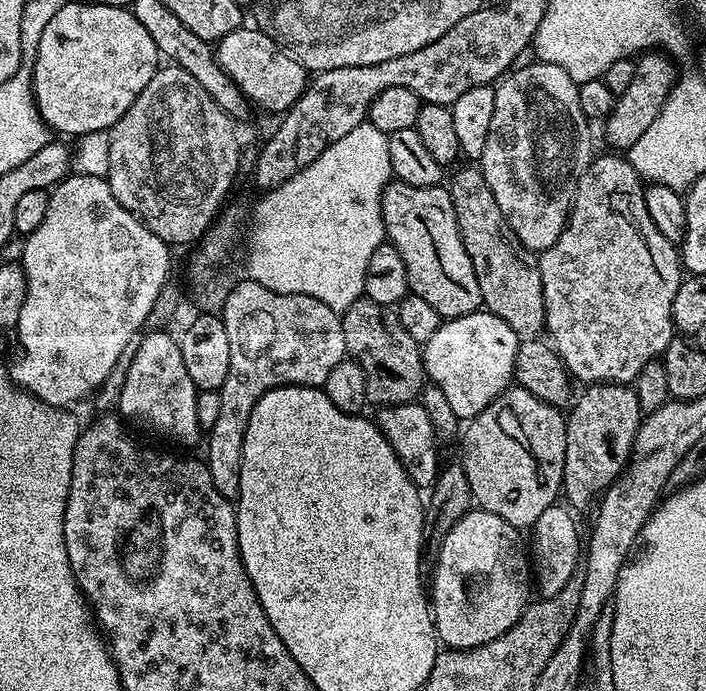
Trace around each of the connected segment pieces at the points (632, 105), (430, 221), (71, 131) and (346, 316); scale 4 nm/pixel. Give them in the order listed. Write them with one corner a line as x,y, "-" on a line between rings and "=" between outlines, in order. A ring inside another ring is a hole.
649,50
635,61
635,72
633,81
615,101
612,112
603,121
604,136
613,144
613,149
627,150
638,142
650,130
654,118
662,114
662,106
666,106
666,98
669,90
676,85
678,71
672,65
673,57
660,50
-
621,148
621,149
620,149
=
389,182
382,194
382,218
387,243
395,246
406,266
411,295
426,298
426,303
434,306
434,310
438,310
442,318
465,316
471,312
481,311
482,290
478,288
474,262
470,262
470,254
466,254
466,246
458,230
458,218
454,214
454,202
447,187
423,188
422,186
=
65,2
62,10
46,22
42,42
38,42
36,60
31,64
32,94
36,99
36,109
40,117
53,133
81,138
91,132
108,132
134,106
138,94
146,90
146,82
154,78
161,67
162,57
154,38
146,31
146,26
138,22
136,15
127,7
96,4
72,4
=
367,298
358,299
342,313
342,334
347,355
357,360
366,374
369,405
391,406
419,401
426,383
422,348
402,330
395,311

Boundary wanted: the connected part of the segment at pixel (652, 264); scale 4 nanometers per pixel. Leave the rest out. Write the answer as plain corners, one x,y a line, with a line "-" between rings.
597,155
582,174
582,178
578,178
578,186
572,199
572,209
568,215
568,225
562,230
558,242
554,242
554,246
550,246
544,252
539,253
538,256
540,273
542,274
544,309
546,310
544,326
547,339
556,349
564,367
568,369
569,377
576,382
581,380
581,385
584,386
589,384
631,385
638,378
642,366
646,366
646,362
663,357
666,346
670,346
670,342
674,338
672,307
674,306
674,294
678,294
682,283
682,275
680,276
682,261
678,255
677,245
664,238
661,231
650,220
650,214
647,213
647,206
644,201
645,185
642,183
641,176
623,155
612,155
616,156

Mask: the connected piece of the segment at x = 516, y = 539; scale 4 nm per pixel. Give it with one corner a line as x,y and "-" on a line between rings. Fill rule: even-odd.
476,506
472,511
467,512
462,519
454,522
454,526
450,530
450,534
446,534
446,538
442,542
440,552
434,557
436,564
436,573
432,576
432,584
430,580
430,607
432,609
432,623
436,626
436,634
439,643
445,649
454,648
477,648
486,642
494,642
494,638
498,638
502,634
506,634
506,630
510,630
510,626
514,626
518,622
518,618
523,614
524,609
530,603
530,597
534,592
534,576
530,571
530,552
526,547
526,540
522,537
521,529
510,526
510,522
506,522
502,518
498,518
498,514
490,514
485,508

